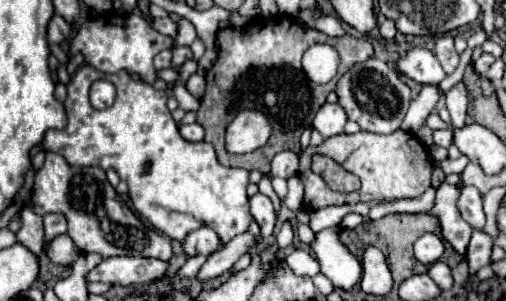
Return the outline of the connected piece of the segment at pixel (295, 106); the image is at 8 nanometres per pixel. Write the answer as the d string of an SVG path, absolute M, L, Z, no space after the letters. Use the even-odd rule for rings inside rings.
M256 18L252 20L246 28L224 28L218 30L218 38L216 38L220 52L218 58L212 66L212 70L206 74L206 82L208 88L200 100L200 110L196 112L196 122L202 124L202 128L206 128L206 136L204 140L210 142L216 148L218 160L222 166L230 166L230 168L246 168L250 170L260 170L262 174L270 172L270 160L282 152L282 150L292 150L296 154L300 154L300 134L304 128L312 126L312 120L318 112L318 108L326 102L326 96L336 88L336 80L328 82L326 86L314 84L308 80L308 76L304 74L302 66L300 66L300 58L302 54L318 42L332 42L330 36L314 30L314 28L306 28L302 26L298 20L294 18ZM248 108L260 108L266 110L266 116L272 124L272 134L270 140L260 146L258 150L244 154L244 156L226 156L226 148L224 148L224 132L226 126L230 124L230 120L234 120L234 116L240 110L248 110Z

